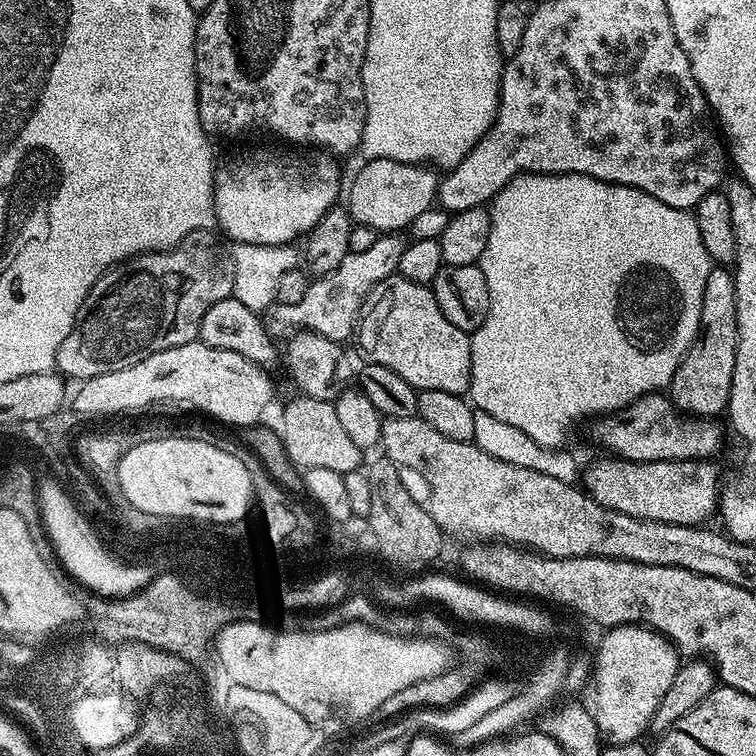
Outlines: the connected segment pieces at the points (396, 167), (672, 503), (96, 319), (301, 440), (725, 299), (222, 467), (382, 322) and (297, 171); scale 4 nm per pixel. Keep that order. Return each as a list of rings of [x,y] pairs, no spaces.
[[[390,158],[365,159],[363,163],[352,180],[352,189],[349,192],[347,189],[346,192],[346,207],[352,215],[353,224],[365,224],[378,234],[396,234],[401,230],[408,230],[418,214],[437,203],[436,190],[440,187],[441,177],[435,167],[428,164],[407,164]]]
[[[608,458],[612,460],[596,460],[582,472],[582,487],[589,496],[604,508],[622,514],[630,514],[630,518],[653,520],[667,524],[695,524],[708,522],[718,508],[718,497],[722,491],[722,479],[716,473],[715,463],[697,462],[694,460],[659,460],[649,464],[640,464],[636,460]]]
[[[191,244],[177,246],[167,252],[141,252],[139,256],[108,269],[86,294],[70,334],[66,334],[62,346],[58,346],[55,371],[64,378],[73,376],[76,382],[83,382],[98,374],[110,374],[110,370],[134,366],[134,362],[142,362],[142,358],[150,358],[150,354],[158,354],[158,350],[193,343],[200,335],[206,310],[210,310],[214,302],[222,302],[232,296],[234,262],[225,249],[223,252],[208,244]]]
[[[303,394],[297,397],[297,400],[292,400],[285,406],[284,428],[282,427],[286,454],[290,454],[296,467],[303,470],[323,466],[325,470],[334,470],[341,474],[357,471],[361,467],[362,450],[354,446],[354,441],[346,434],[336,413],[335,403]]]
[[[713,267],[706,280],[706,294],[702,296],[702,318],[700,333],[680,360],[678,370],[670,385],[670,399],[681,412],[696,418],[716,418],[727,409],[730,386],[734,382],[734,366],[738,354],[738,302],[736,301],[736,278],[727,267]]]
[[[168,437],[162,441],[142,442],[125,453],[116,468],[114,480],[120,495],[146,514],[191,514],[200,516],[203,520],[221,520],[238,516],[244,520],[249,515],[248,507],[251,509],[254,504],[254,476],[248,473],[247,466],[239,458],[237,453],[226,454],[215,443]]]
[[[402,275],[387,276],[374,286],[374,290],[370,290],[364,311],[360,313],[354,340],[360,343],[367,363],[394,370],[398,378],[406,378],[412,388],[421,392],[446,390],[446,394],[464,396],[472,381],[472,341],[469,333],[458,330],[458,326],[442,314],[442,306],[438,306],[429,285],[410,282]]]
[[[313,151],[313,156],[295,156],[292,152],[268,152],[265,156],[260,156],[257,160],[240,160],[237,164],[232,164],[229,168],[221,167],[216,174],[216,189],[214,190],[214,204],[216,206],[216,223],[219,231],[224,231],[229,236],[229,241],[237,244],[269,244],[270,246],[278,246],[279,244],[291,245],[292,240],[299,241],[301,237],[312,229],[324,215],[334,207],[337,207],[339,198],[342,196],[342,188],[340,192],[340,168],[335,159],[327,151]]]

